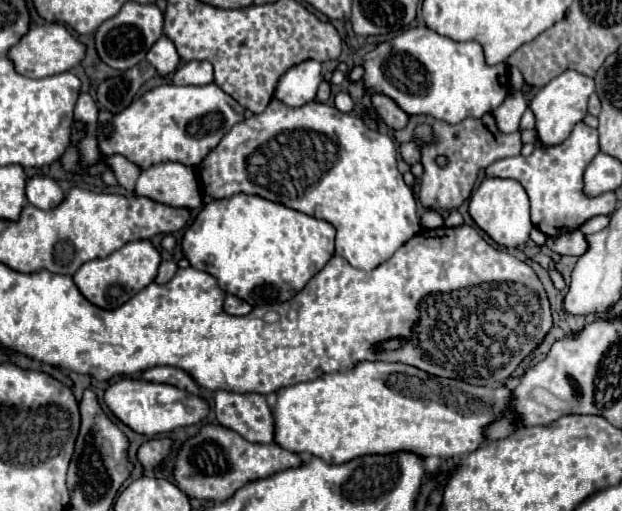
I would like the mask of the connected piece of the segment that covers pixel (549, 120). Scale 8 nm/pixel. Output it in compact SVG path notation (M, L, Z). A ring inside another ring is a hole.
M566 70L564 74L560 74L558 78L554 78L544 88L538 90L538 94L530 102L530 110L534 112L536 132L538 132L538 140L542 142L542 146L546 148L558 146L570 136L574 124L584 120L586 104L592 92L594 92L594 78L578 74L574 70Z

